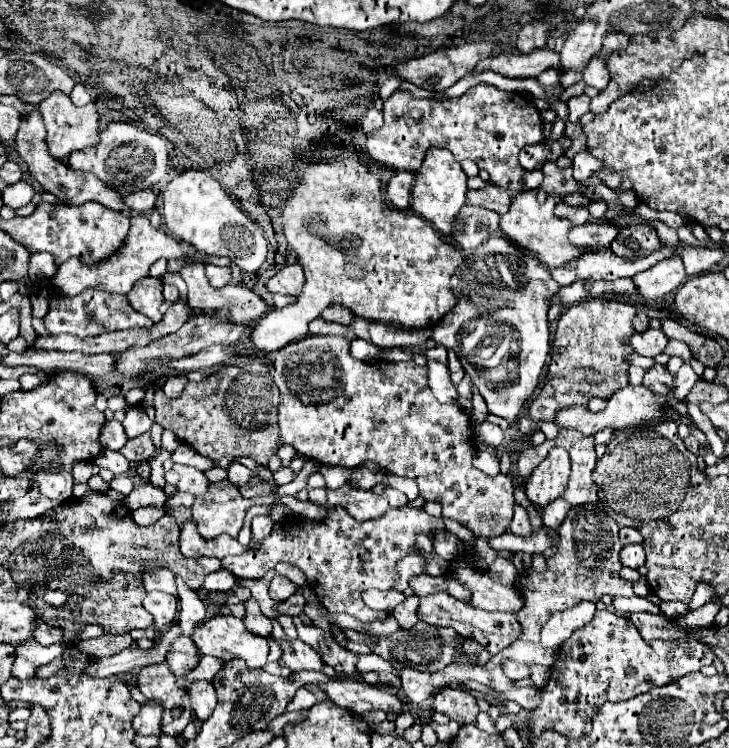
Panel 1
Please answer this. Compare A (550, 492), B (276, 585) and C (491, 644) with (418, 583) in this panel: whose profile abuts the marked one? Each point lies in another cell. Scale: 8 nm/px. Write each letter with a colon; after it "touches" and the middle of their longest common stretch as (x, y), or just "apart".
A: apart
B: apart
C: touches (449, 595)

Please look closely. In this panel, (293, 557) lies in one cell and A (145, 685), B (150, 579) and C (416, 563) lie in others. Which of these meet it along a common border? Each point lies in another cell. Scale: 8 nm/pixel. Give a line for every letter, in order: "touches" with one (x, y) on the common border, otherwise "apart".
A: apart
B: apart
C: touches (397, 568)

